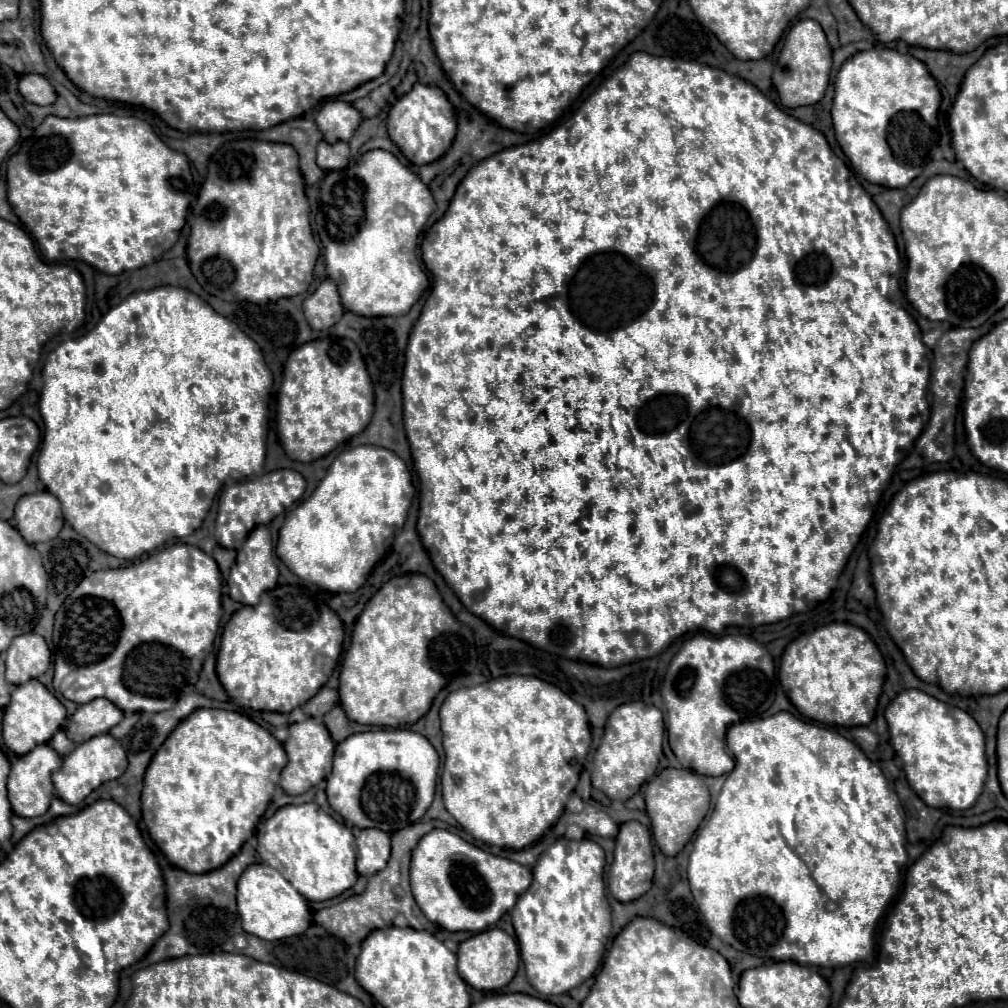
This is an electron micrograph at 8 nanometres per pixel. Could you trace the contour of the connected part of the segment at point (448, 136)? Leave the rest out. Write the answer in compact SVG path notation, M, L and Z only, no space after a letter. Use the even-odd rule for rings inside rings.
M415 83L413 89L391 107L387 115L387 131L391 141L411 163L425 165L439 159L451 147L457 133L455 109L439 87Z

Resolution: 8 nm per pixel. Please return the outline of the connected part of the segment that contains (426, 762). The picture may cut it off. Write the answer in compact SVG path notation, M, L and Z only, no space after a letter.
M379 729L355 733L337 743L333 771L327 777L327 801L349 825L393 833L417 823L435 793L439 755L421 733L409 729Z

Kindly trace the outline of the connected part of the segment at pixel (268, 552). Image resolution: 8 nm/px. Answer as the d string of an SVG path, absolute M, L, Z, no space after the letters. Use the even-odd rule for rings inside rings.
M259 525L249 533L247 541L237 551L237 558L227 581L229 595L231 599L235 599L239 603L255 605L255 603L259 603L261 593L265 593L277 585L277 575L279 575L279 571L273 563L273 543L271 543L269 529L265 525Z

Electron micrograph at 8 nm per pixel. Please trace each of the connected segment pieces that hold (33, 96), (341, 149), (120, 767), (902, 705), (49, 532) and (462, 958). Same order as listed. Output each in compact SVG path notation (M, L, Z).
M29 73L19 79L19 93L25 97L25 101L35 105L51 105L57 99L57 93L51 83L37 73Z
M321 141L317 145L317 165L325 171L331 169L345 169L349 163L349 145L345 141L337 141L329 145L327 141Z
M109 733L97 735L81 745L77 745L65 759L63 765L53 773L53 785L59 799L63 799L69 805L79 805L93 789L97 789L101 783L117 779L127 769L127 755L117 739L113 739Z
M907 689L889 703L885 719L907 781L927 805L969 809L977 801L987 779L985 737L969 713L945 705L919 689Z
M49 491L23 495L15 505L17 531L27 543L51 541L63 527L61 503Z
M487 929L471 939L463 941L457 951L457 970L459 975L477 991L499 991L505 987L519 967L519 947L511 935L503 929Z

